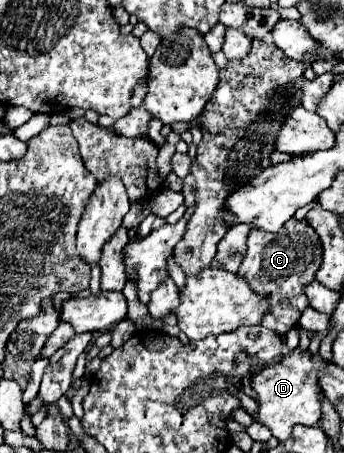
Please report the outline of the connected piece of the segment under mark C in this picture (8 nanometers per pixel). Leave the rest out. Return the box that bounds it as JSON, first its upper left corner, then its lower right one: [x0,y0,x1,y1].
[237,217,323,335]

